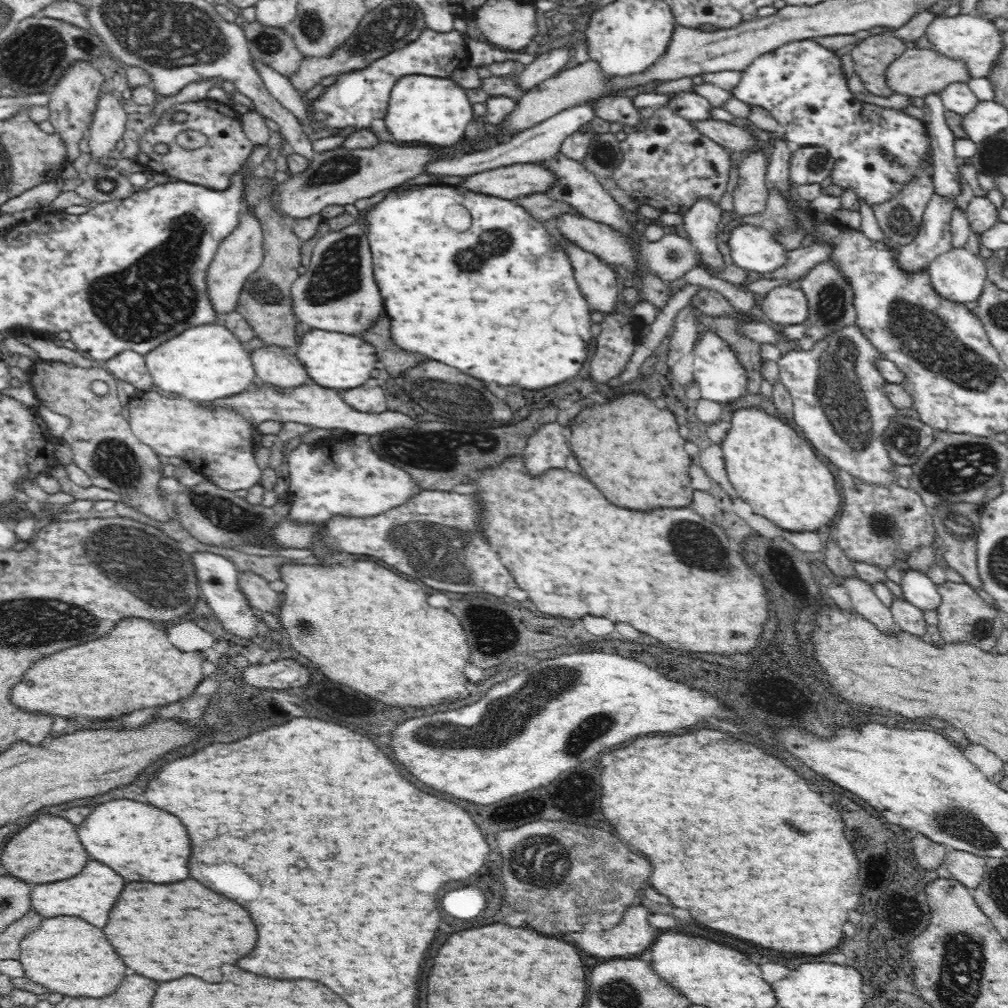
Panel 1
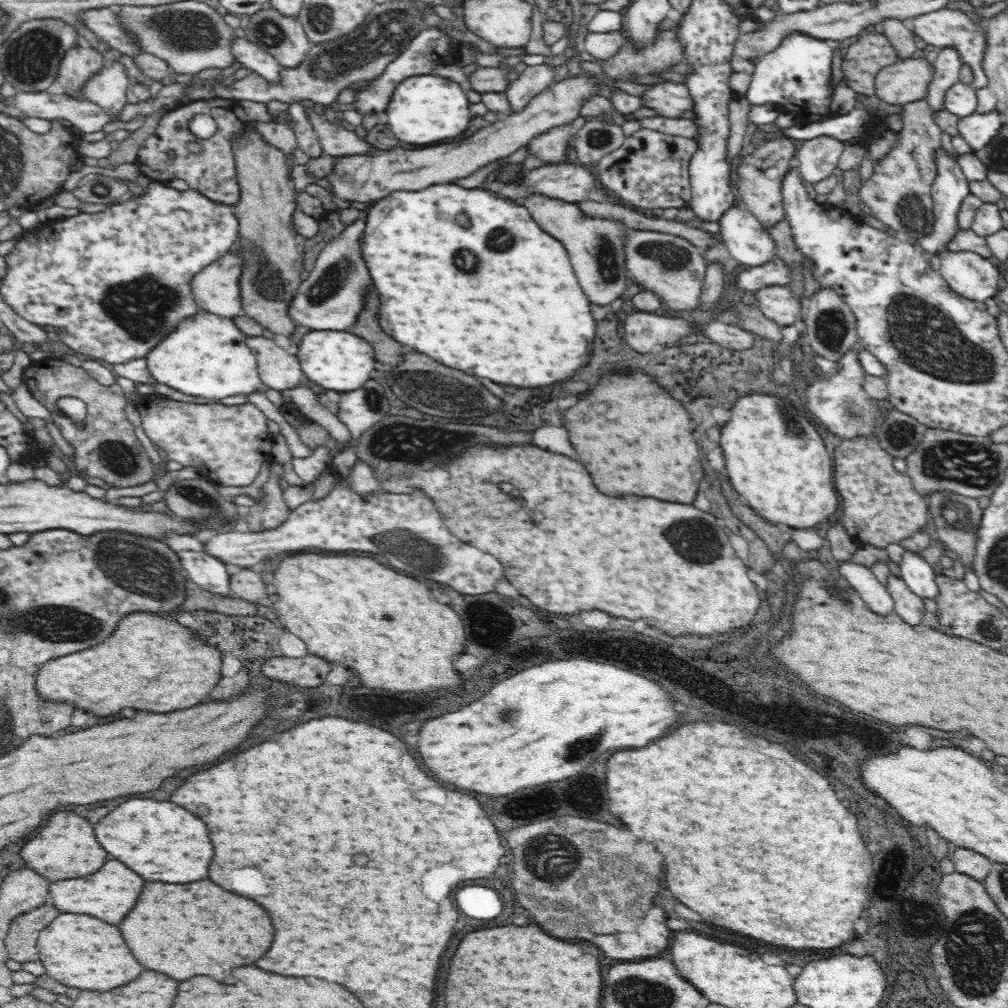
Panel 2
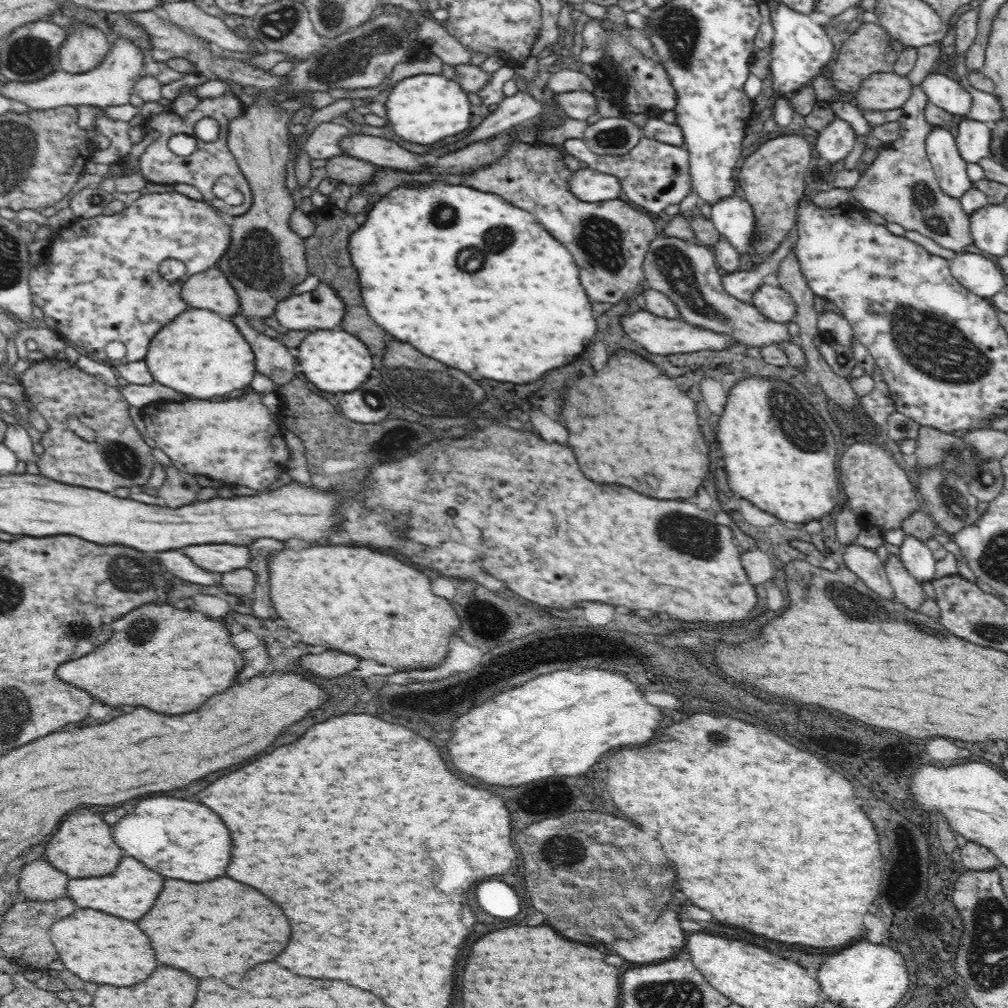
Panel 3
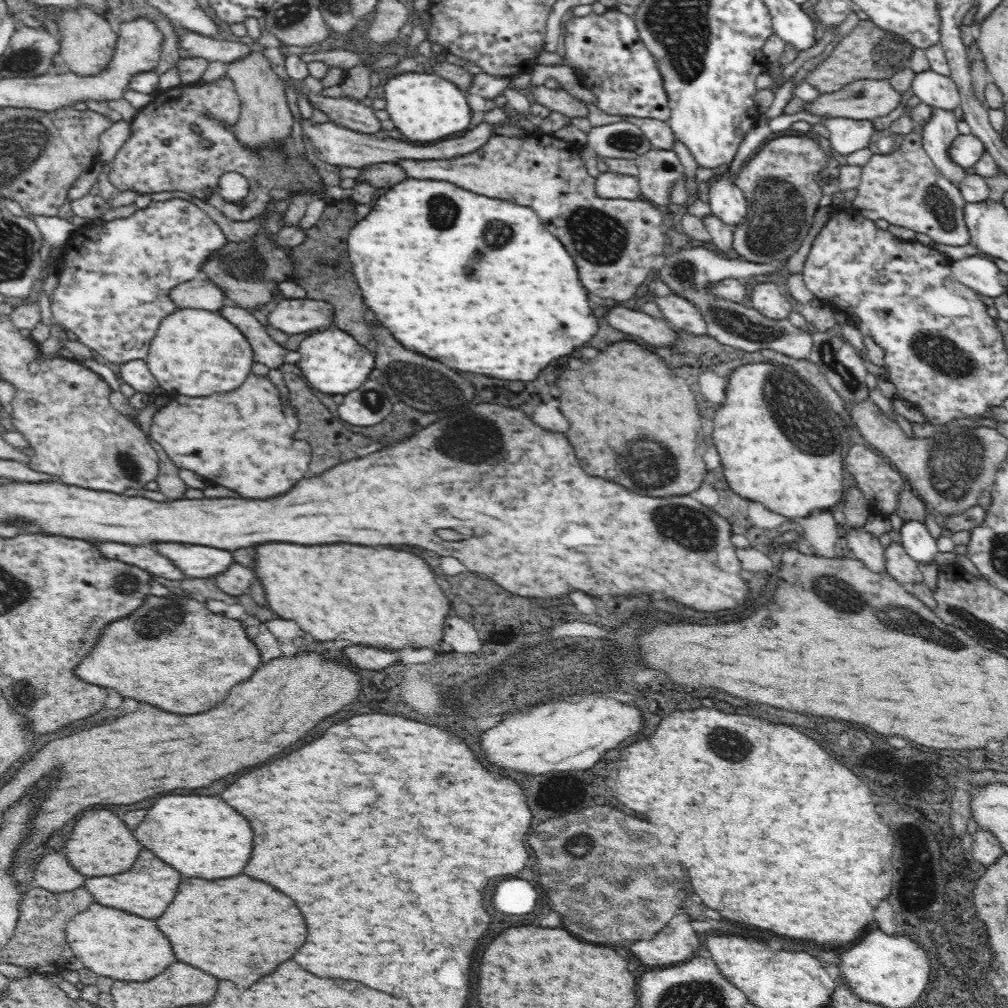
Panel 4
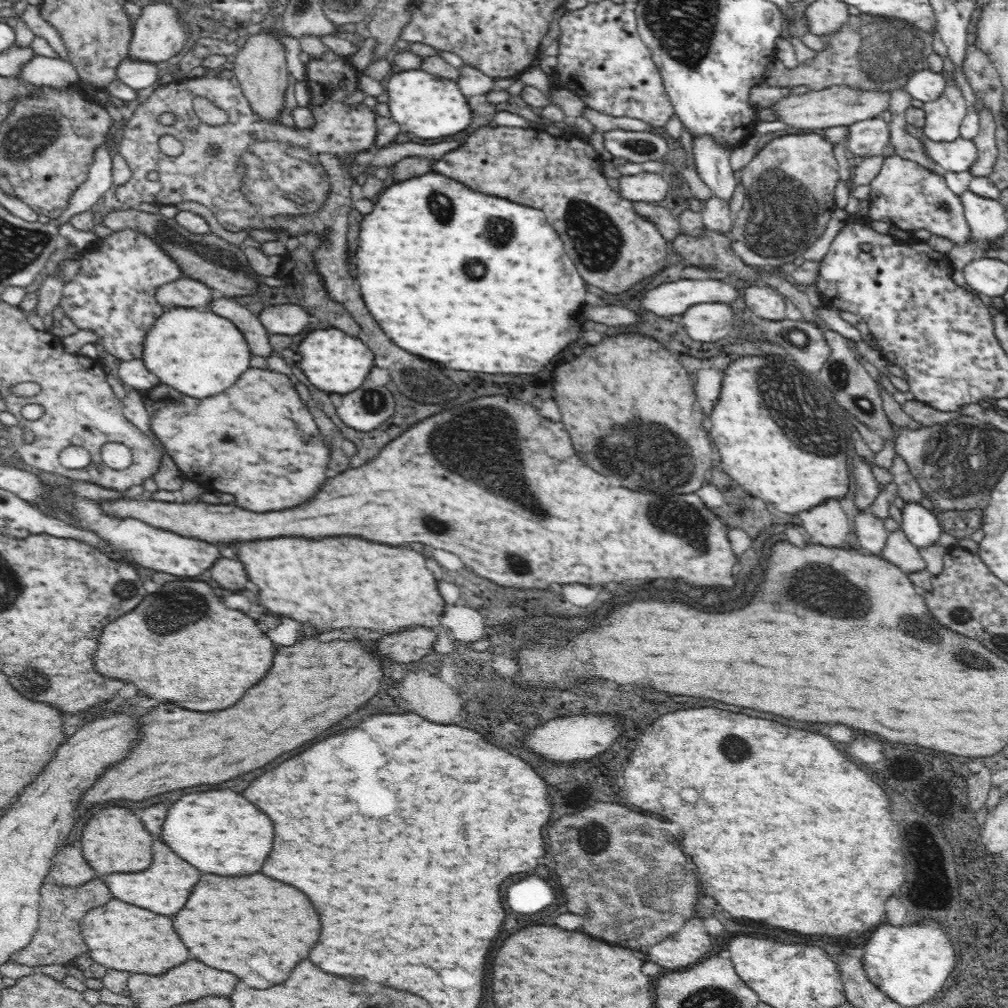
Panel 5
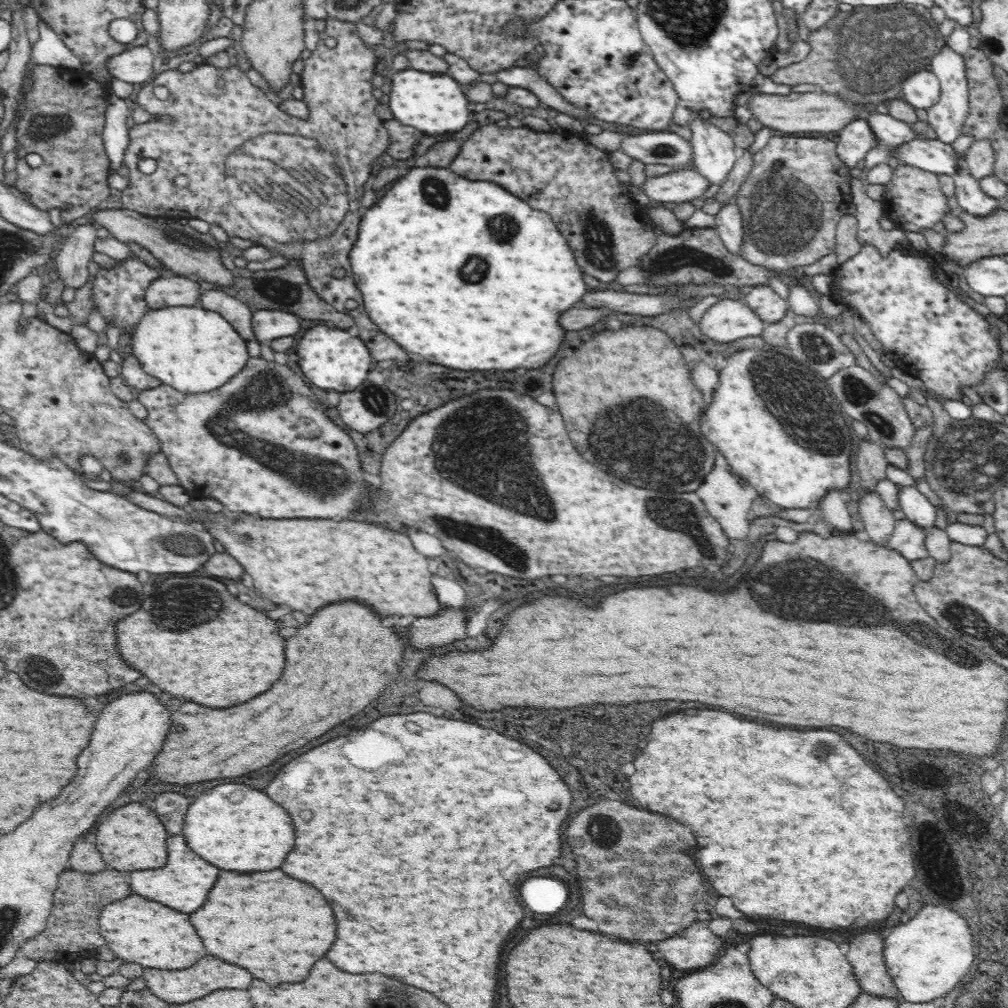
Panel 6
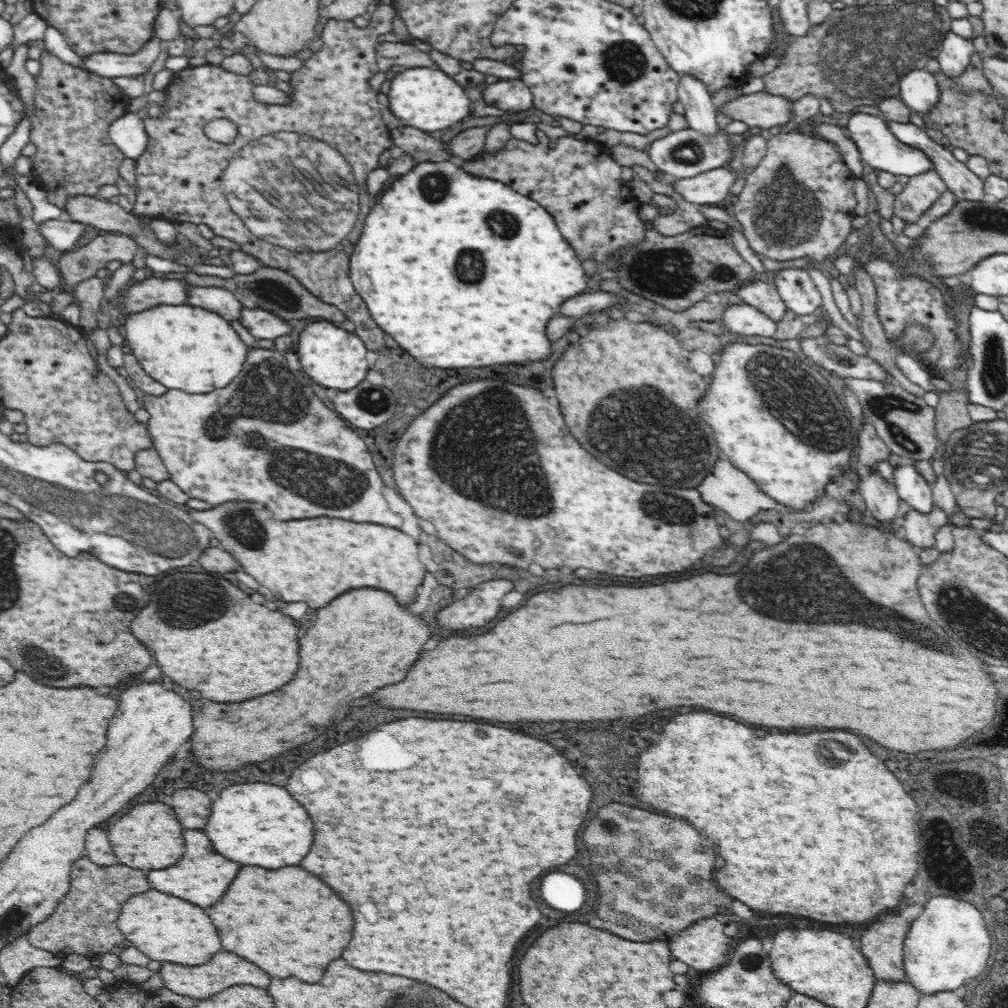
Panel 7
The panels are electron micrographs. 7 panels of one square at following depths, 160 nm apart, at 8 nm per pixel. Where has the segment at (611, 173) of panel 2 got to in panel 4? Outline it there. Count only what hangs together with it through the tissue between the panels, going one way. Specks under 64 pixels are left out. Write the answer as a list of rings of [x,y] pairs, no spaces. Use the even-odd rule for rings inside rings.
[[[652,148],[634,159],[604,159],[609,171],[635,178],[641,199],[649,198],[659,208],[671,205],[669,190],[682,178],[684,167],[671,150]]]

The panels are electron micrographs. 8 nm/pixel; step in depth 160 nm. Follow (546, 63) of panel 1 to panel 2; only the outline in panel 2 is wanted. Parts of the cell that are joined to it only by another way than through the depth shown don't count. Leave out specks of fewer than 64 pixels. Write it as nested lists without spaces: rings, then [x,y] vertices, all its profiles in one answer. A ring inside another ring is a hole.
[[[543,63],[526,66],[518,77],[512,77],[509,87],[505,90],[511,107],[510,113],[521,110],[534,96],[540,94],[541,90],[550,86],[555,74],[552,67]]]

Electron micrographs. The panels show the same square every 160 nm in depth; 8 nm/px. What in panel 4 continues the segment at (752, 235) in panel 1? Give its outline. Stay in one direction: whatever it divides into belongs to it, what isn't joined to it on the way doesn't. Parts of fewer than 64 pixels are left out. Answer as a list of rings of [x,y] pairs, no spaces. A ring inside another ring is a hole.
[[[729,173],[710,180],[709,205],[713,215],[734,228],[745,219],[748,210],[742,189]]]

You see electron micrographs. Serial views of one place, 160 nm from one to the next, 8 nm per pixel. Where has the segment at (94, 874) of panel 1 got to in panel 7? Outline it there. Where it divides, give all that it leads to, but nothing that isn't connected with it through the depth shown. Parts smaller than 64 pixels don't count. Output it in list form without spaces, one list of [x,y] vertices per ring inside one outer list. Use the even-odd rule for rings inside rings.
[[[186,830],[184,840],[186,840],[186,854],[182,856],[182,860],[176,866],[149,870],[145,878],[152,884],[154,890],[184,898],[202,908],[212,906],[212,902],[216,902],[216,898],[220,898],[220,894],[224,894],[224,886],[228,886],[228,882],[232,882],[232,874],[236,874],[236,870],[240,870],[240,866],[232,866],[232,862],[224,862],[224,858],[220,858],[220,854],[210,852],[208,846],[204,846],[204,834],[200,834],[200,830]]]

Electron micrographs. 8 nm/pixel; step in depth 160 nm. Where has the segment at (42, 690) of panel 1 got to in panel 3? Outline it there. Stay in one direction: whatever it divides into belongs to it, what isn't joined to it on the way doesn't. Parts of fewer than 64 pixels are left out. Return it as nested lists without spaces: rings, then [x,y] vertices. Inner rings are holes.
[[[166,604],[140,606],[130,616],[116,620],[112,630],[114,634],[104,646],[58,666],[55,671],[63,684],[86,690],[108,706],[130,704],[146,706],[162,714],[184,714],[204,704],[210,696],[230,688],[244,666],[242,654],[230,642],[228,628],[220,620],[210,620],[200,612],[176,610]],[[154,618],[158,618],[158,632],[152,626]],[[226,644],[230,644],[228,654]]]

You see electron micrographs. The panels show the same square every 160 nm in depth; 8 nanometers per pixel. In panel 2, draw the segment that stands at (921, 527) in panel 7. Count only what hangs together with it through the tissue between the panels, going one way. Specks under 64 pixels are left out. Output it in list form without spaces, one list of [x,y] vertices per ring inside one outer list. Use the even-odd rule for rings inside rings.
[[[892,573],[887,577],[886,586],[888,592],[892,595],[892,599],[894,599],[896,608],[894,612],[904,622],[908,622],[912,626],[920,624],[925,611],[924,599],[912,594],[912,590],[904,583],[904,579],[898,578]]]

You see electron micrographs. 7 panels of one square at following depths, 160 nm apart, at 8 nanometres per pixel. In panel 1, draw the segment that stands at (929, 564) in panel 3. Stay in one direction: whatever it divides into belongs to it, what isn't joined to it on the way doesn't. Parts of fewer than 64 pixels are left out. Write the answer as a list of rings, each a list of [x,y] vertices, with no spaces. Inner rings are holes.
[[[916,569],[902,572],[901,588],[904,599],[918,609],[937,610],[941,603],[938,585],[926,575]]]

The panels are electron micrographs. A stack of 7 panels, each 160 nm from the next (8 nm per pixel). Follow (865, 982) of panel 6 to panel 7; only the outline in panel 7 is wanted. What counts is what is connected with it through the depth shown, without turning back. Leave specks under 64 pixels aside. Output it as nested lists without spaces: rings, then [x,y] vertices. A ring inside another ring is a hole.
[[[884,916],[860,938],[860,951],[876,981],[905,982],[902,967],[902,943],[911,922],[902,916]]]

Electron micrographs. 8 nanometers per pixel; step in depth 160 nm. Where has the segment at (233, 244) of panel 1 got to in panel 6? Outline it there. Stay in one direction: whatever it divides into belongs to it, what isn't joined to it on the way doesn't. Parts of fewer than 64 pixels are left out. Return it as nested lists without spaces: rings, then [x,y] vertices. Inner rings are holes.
[[[174,275],[156,279],[148,286],[144,300],[148,306],[152,306],[152,310],[166,306],[194,306],[204,288],[188,278]]]

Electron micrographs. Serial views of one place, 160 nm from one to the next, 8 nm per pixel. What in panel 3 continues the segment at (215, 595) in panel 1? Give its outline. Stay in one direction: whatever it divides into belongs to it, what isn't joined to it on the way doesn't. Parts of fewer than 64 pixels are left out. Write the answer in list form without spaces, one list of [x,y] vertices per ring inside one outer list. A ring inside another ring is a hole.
[[[170,550],[170,552],[162,552],[160,558],[164,558],[164,566],[168,566],[168,570],[172,570],[172,578],[182,578],[194,584],[204,584],[204,586],[219,585],[220,574],[215,571],[204,569],[204,567],[196,566],[194,560],[186,558],[182,552],[178,550]]]

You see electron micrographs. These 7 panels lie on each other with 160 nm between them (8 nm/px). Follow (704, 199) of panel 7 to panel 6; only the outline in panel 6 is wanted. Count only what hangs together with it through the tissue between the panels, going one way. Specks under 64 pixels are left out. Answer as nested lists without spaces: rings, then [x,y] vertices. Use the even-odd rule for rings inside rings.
[[[679,169],[656,177],[647,177],[642,190],[658,202],[690,202],[710,188],[710,181],[694,169]]]

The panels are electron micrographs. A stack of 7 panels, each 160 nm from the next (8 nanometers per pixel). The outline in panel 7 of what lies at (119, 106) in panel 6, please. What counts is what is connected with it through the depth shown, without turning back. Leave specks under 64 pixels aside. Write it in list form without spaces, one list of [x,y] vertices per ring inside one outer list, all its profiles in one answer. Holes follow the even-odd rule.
[[[129,110],[109,127],[109,138],[124,153],[125,158],[135,159],[140,153],[144,154],[148,146],[144,122]]]

